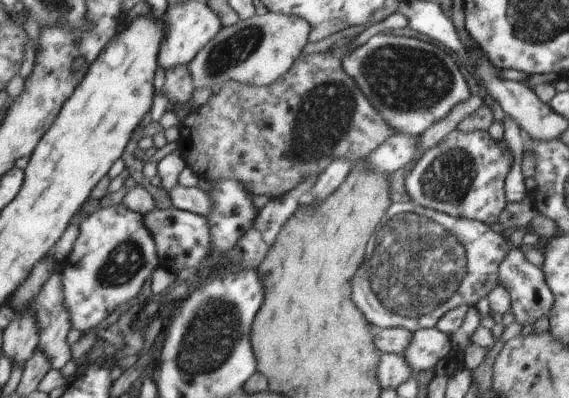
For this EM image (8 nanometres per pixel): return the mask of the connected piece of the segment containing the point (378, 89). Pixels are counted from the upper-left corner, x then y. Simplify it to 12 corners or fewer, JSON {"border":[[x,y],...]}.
{"border":[[378,34],[342,58],[388,127],[422,135],[472,93],[450,54]]}

